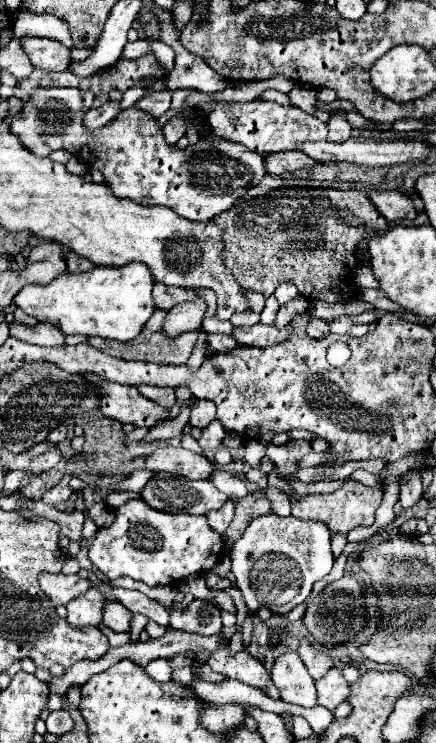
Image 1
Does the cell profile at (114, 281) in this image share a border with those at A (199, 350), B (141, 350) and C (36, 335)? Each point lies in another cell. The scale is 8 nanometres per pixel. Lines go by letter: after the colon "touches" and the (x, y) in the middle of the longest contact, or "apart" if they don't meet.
A: apart
B: touches (124, 340)
C: touches (53, 326)

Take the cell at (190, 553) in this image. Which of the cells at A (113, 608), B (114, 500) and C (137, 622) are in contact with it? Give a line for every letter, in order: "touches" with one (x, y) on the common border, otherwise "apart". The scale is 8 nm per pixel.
A: apart
B: touches (128, 500)
C: apart

